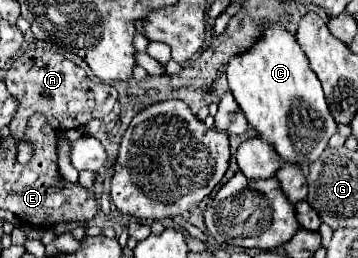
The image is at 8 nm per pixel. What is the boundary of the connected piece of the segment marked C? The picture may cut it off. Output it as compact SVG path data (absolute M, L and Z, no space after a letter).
M266 22L258 42L230 58L226 74L246 120L258 130L260 138L274 144L282 160L304 164L320 158L328 138L338 130L338 124L330 114L318 76L310 70L310 62L306 62L306 54L290 30L278 22Z

